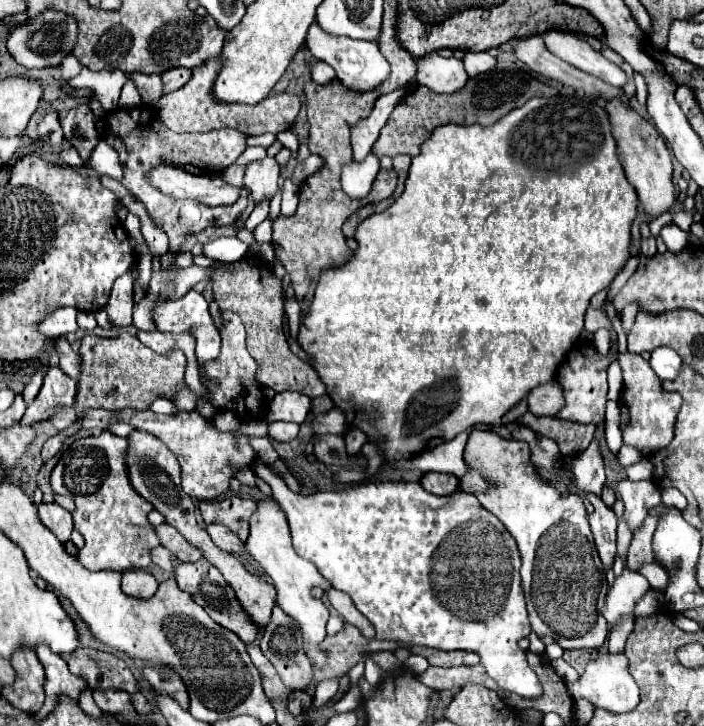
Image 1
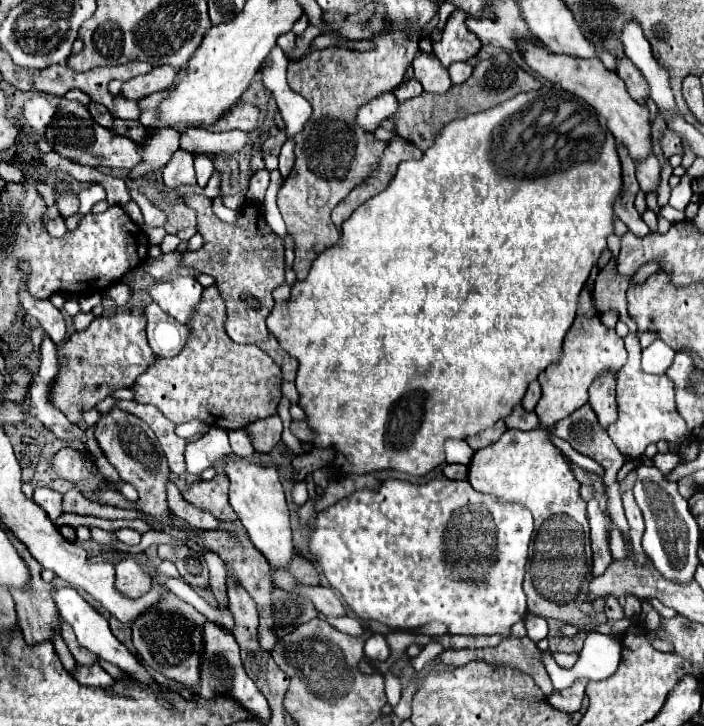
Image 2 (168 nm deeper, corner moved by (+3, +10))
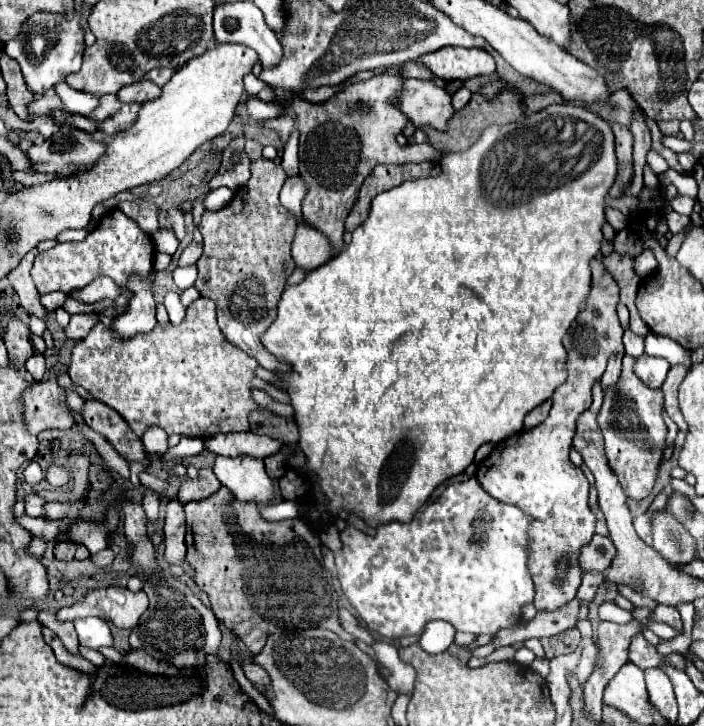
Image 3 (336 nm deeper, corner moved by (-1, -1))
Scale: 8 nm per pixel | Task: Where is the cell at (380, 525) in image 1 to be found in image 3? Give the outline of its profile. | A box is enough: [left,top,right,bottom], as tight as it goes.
[334,478,534,640]

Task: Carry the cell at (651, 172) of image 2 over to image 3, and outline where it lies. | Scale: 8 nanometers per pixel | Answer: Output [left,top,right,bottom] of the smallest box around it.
[646,150,668,176]

